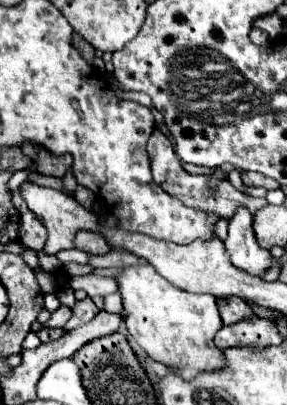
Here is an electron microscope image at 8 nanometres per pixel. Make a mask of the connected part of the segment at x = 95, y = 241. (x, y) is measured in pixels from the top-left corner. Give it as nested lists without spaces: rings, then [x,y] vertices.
[[[82,230],[82,232],[76,234],[76,248],[86,252],[86,254],[92,254],[92,256],[110,252],[110,246],[102,238],[102,234],[94,234],[94,232],[88,232],[88,230]]]

